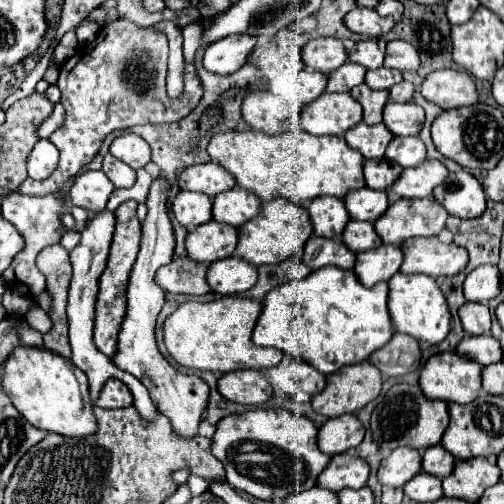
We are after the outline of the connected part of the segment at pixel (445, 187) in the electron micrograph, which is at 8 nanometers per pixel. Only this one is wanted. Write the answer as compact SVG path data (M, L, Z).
M467 171L449 173L443 185L433 189L433 199L441 203L449 215L459 219L479 217L487 205L481 183Z

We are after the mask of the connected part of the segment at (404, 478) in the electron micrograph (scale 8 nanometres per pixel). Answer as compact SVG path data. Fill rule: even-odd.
M393 449L377 469L377 479L385 487L403 487L421 471L421 453L417 449Z

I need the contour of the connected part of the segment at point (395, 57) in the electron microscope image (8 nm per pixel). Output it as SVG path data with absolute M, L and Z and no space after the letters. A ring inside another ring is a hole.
M389 41L387 51L385 51L385 67L399 69L399 71L409 71L419 67L419 53L409 45L407 41Z

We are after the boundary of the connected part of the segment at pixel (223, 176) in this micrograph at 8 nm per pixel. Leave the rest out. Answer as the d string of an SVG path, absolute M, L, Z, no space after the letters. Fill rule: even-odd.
M215 161L187 167L183 173L177 175L177 183L181 189L199 191L209 197L215 197L217 193L223 193L235 187L235 179L231 177L231 173L227 173Z

